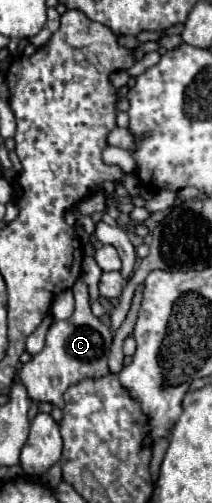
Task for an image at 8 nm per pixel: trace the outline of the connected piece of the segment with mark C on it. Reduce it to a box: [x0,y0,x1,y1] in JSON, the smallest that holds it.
[18,278,112,408]

